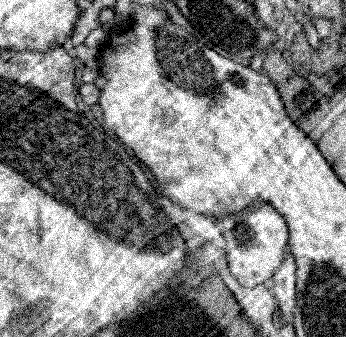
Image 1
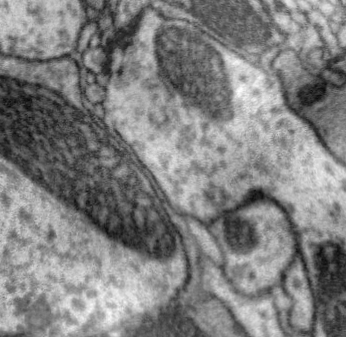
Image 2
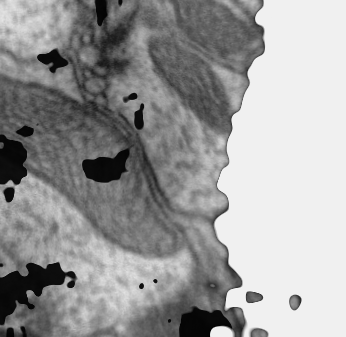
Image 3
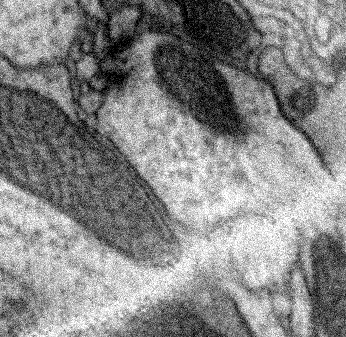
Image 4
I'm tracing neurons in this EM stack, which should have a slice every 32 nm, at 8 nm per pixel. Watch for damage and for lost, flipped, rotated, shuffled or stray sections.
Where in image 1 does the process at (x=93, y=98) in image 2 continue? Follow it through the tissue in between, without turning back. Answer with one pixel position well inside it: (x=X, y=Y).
(x=90, y=94)

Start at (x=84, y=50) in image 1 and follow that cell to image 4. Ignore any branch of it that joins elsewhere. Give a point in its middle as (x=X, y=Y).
(x=86, y=69)

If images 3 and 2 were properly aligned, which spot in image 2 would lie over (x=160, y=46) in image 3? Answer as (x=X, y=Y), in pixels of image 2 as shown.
(x=171, y=41)

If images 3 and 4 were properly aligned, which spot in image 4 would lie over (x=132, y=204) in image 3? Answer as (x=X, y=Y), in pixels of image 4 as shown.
(x=130, y=206)

